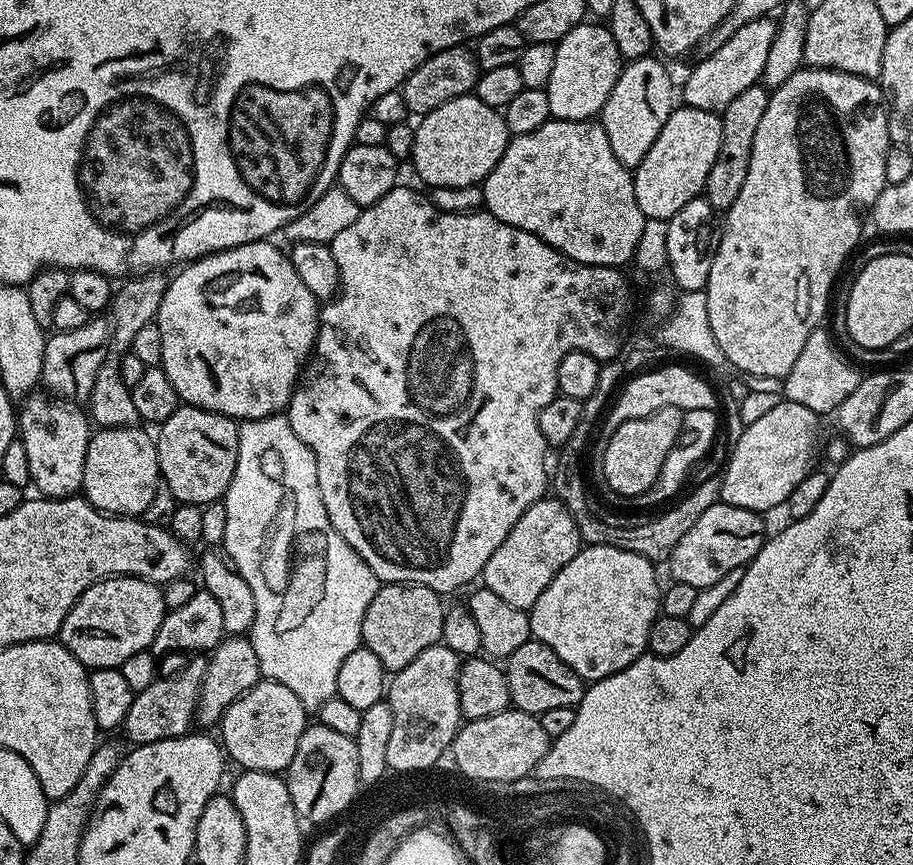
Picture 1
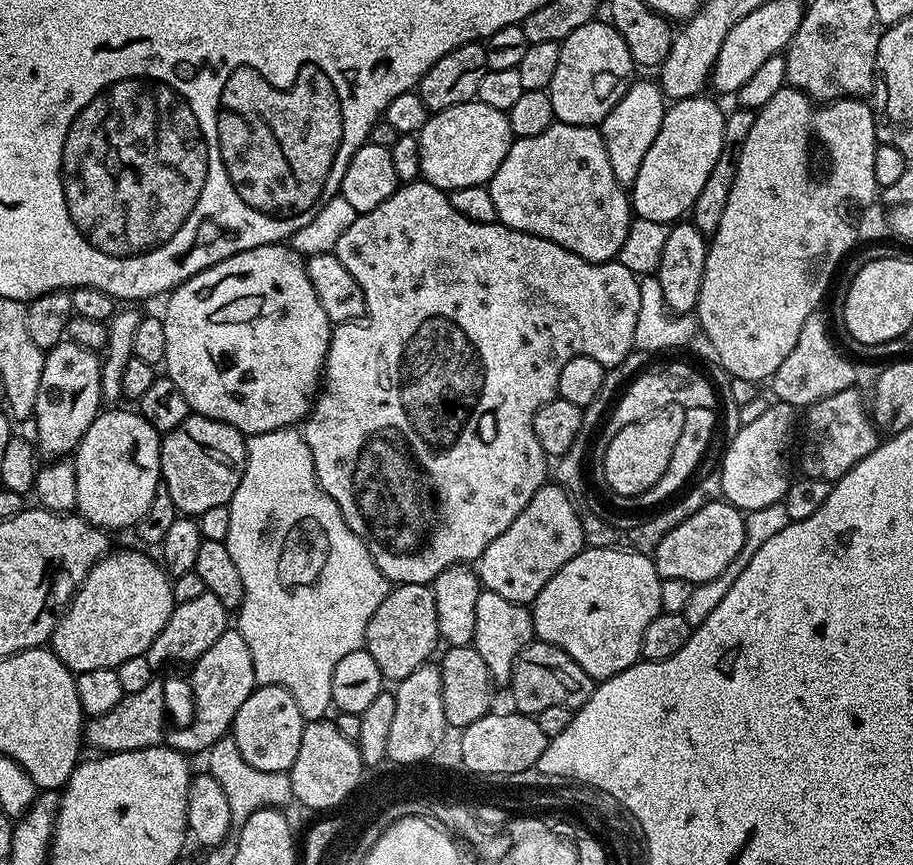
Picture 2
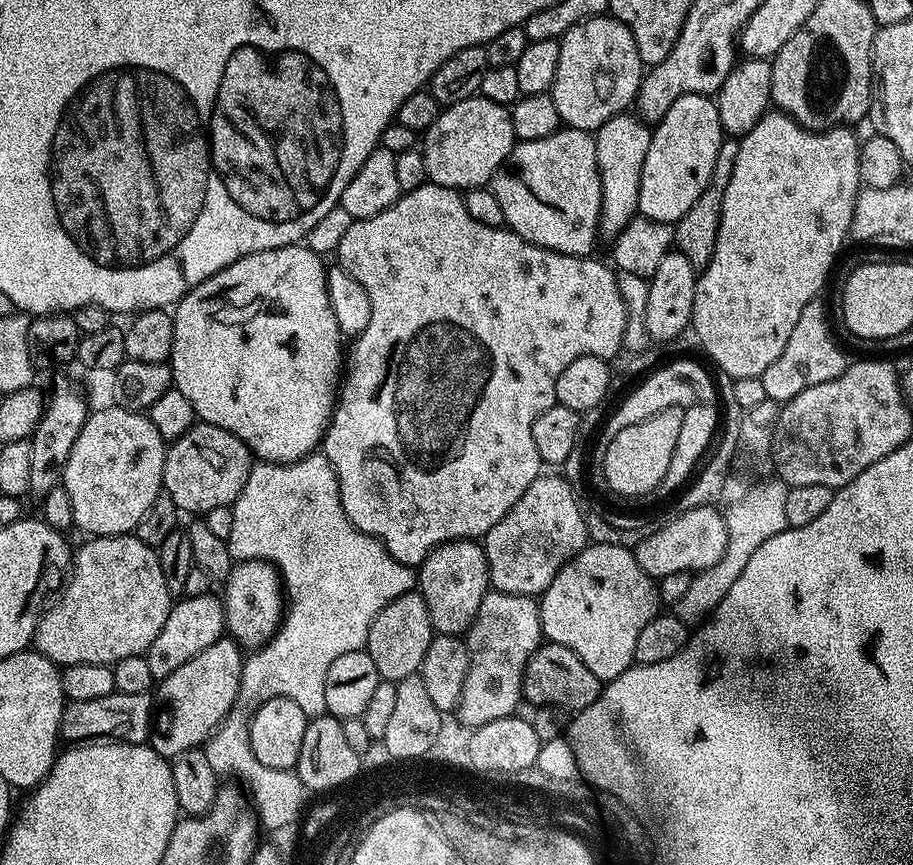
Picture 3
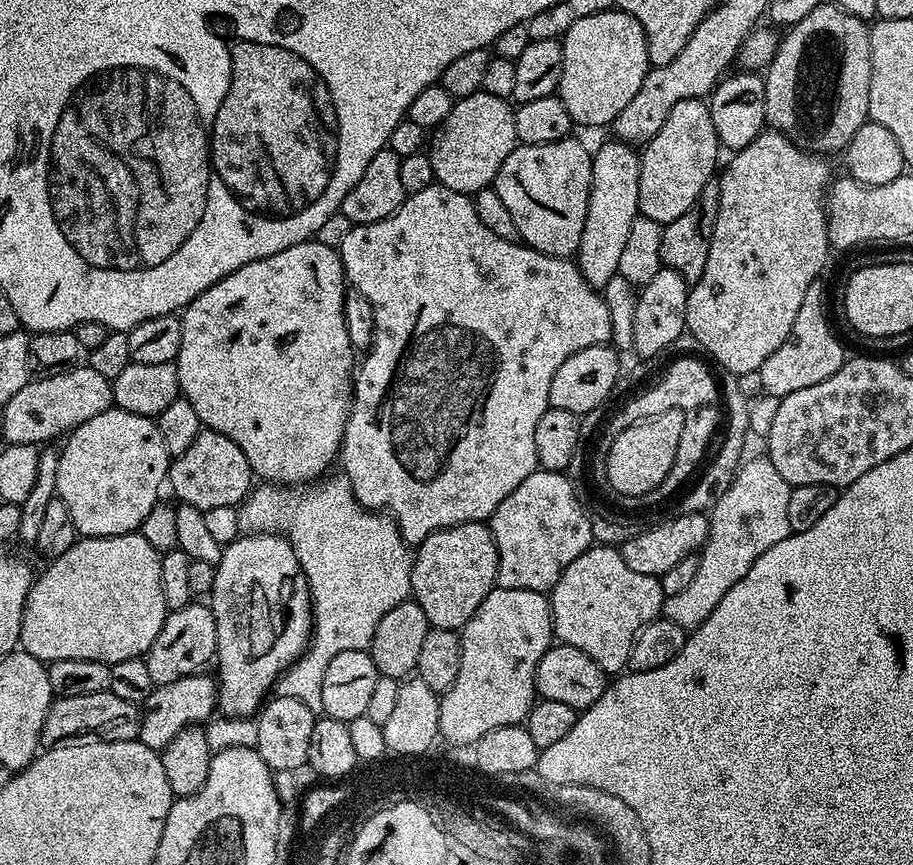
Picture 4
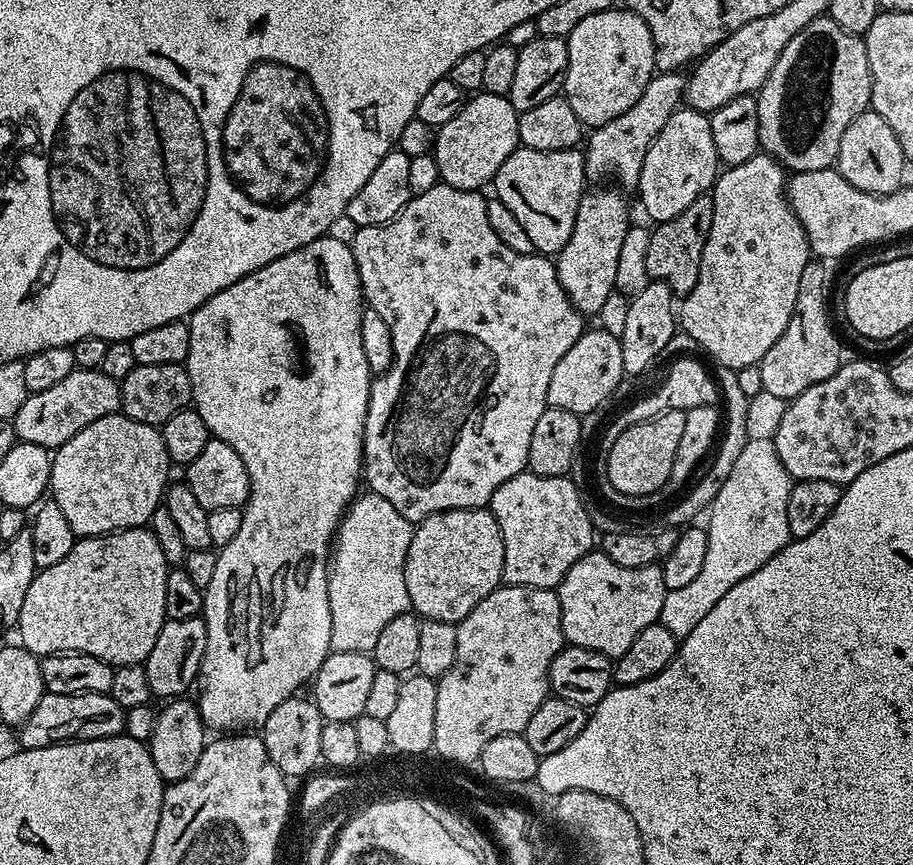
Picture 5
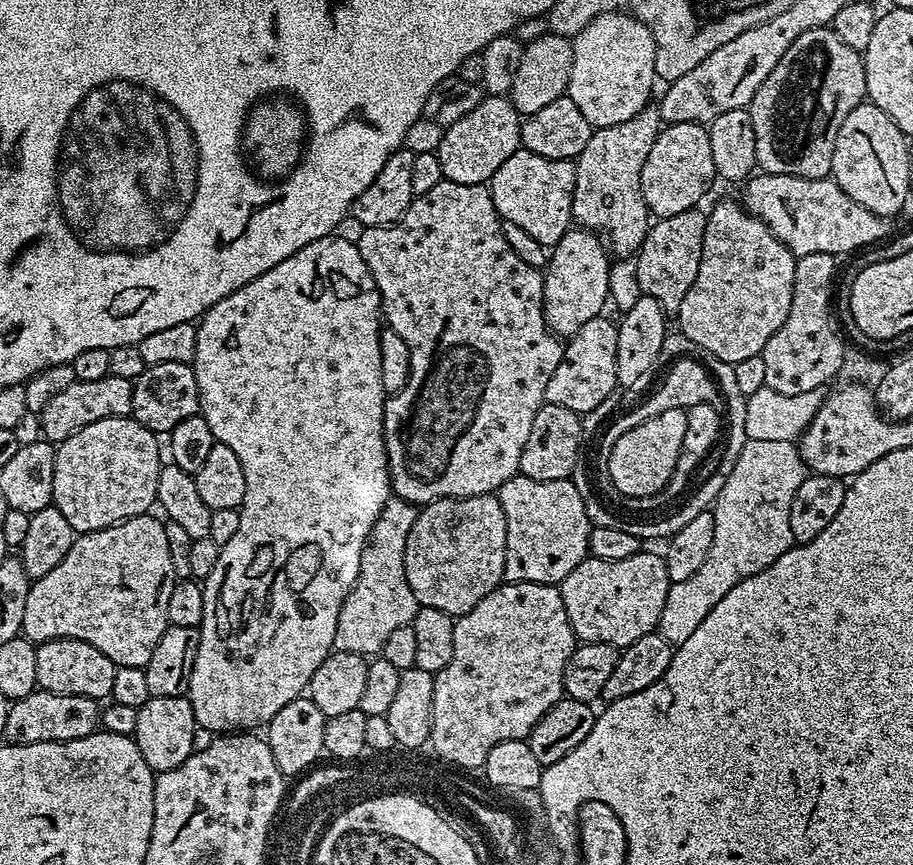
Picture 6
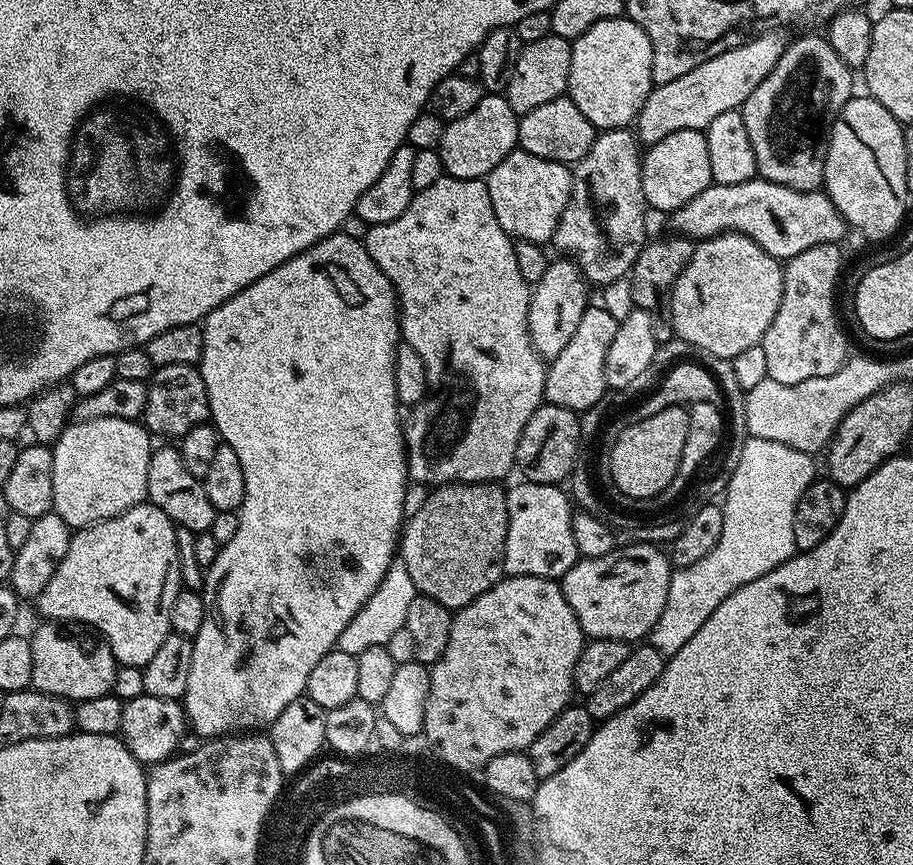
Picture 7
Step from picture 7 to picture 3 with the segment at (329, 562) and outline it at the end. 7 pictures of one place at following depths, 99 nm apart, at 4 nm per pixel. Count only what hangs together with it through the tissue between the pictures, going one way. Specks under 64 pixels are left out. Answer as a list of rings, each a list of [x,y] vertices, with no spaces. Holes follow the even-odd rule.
[[[303,243],[246,254],[246,258],[238,258],[218,274],[206,278],[206,282],[190,290],[174,308],[174,346],[170,357],[173,385],[182,390],[183,396],[190,401],[190,406],[194,406],[197,421],[230,430],[230,434],[244,443],[253,457],[264,462],[289,464],[317,451],[318,445],[323,441],[324,431],[328,428],[328,421],[332,419],[332,410],[336,407],[346,348],[345,345],[344,348],[340,345],[342,337],[338,322],[334,319],[334,310],[330,310],[330,294],[326,290],[328,268],[320,260],[323,260],[321,253],[310,250]],[[242,560],[223,581],[224,622],[226,632],[244,650],[264,647],[282,623],[286,611],[286,596],[276,565],[265,560]]]

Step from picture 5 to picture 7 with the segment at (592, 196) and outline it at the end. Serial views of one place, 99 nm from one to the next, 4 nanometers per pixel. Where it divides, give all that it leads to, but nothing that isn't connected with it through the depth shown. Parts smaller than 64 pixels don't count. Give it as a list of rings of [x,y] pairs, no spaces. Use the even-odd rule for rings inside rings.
[[[571,258],[556,259],[549,263],[546,274],[542,274],[542,278],[538,278],[538,282],[531,285],[528,298],[530,338],[534,350],[545,362],[550,362],[558,358],[558,354],[562,354],[562,349],[566,347],[566,342],[570,342],[578,322],[582,322],[582,314],[590,307],[590,285],[576,261]]]

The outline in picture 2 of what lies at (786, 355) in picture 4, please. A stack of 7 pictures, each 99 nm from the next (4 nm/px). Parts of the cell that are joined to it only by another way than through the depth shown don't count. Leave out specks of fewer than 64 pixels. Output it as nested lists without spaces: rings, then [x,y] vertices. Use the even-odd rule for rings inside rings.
[[[814,314],[806,318],[798,333],[798,342],[794,342],[794,350],[784,361],[782,366],[771,378],[770,387],[777,401],[788,403],[795,410],[807,410],[812,404],[818,403],[822,398],[830,398],[830,394],[838,394],[838,390],[846,390],[857,382],[856,368],[836,349],[832,336],[828,333],[828,324]]]

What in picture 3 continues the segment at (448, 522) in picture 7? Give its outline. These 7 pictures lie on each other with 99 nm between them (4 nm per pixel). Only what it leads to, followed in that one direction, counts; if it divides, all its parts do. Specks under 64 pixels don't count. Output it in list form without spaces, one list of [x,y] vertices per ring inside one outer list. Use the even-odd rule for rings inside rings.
[[[451,540],[435,548],[418,566],[418,591],[426,602],[426,610],[430,610],[432,627],[439,635],[460,636],[467,633],[478,614],[478,606],[482,606],[482,598],[490,591],[483,543],[476,540]]]

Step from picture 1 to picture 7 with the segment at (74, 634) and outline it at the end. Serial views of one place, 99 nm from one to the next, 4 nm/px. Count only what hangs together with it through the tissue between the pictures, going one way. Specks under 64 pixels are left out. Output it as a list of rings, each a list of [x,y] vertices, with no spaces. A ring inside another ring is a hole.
[[[145,502],[121,516],[73,531],[66,558],[54,570],[54,578],[46,582],[46,590],[36,597],[34,607],[44,615],[45,621],[83,624],[99,632],[110,646],[117,665],[144,669],[172,632],[170,610],[182,590],[176,530],[172,519],[162,514],[158,506]]]

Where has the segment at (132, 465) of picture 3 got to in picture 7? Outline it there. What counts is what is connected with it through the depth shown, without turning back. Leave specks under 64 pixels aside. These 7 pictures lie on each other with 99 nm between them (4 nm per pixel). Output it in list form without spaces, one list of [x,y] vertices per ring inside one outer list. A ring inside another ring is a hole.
[[[94,418],[69,423],[64,433],[51,445],[54,458],[54,502],[52,511],[59,514],[69,528],[88,528],[103,520],[121,516],[126,510],[145,503],[148,499],[146,474],[150,474],[153,437],[143,423],[122,418]]]

